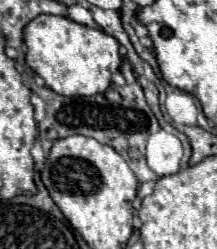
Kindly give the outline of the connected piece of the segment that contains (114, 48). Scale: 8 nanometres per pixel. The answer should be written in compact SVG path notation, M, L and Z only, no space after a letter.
M37 16L23 28L23 42L27 46L25 64L45 80L45 86L61 96L93 96L105 92L111 86L111 74L121 66L119 42L99 28L87 28L65 16Z

